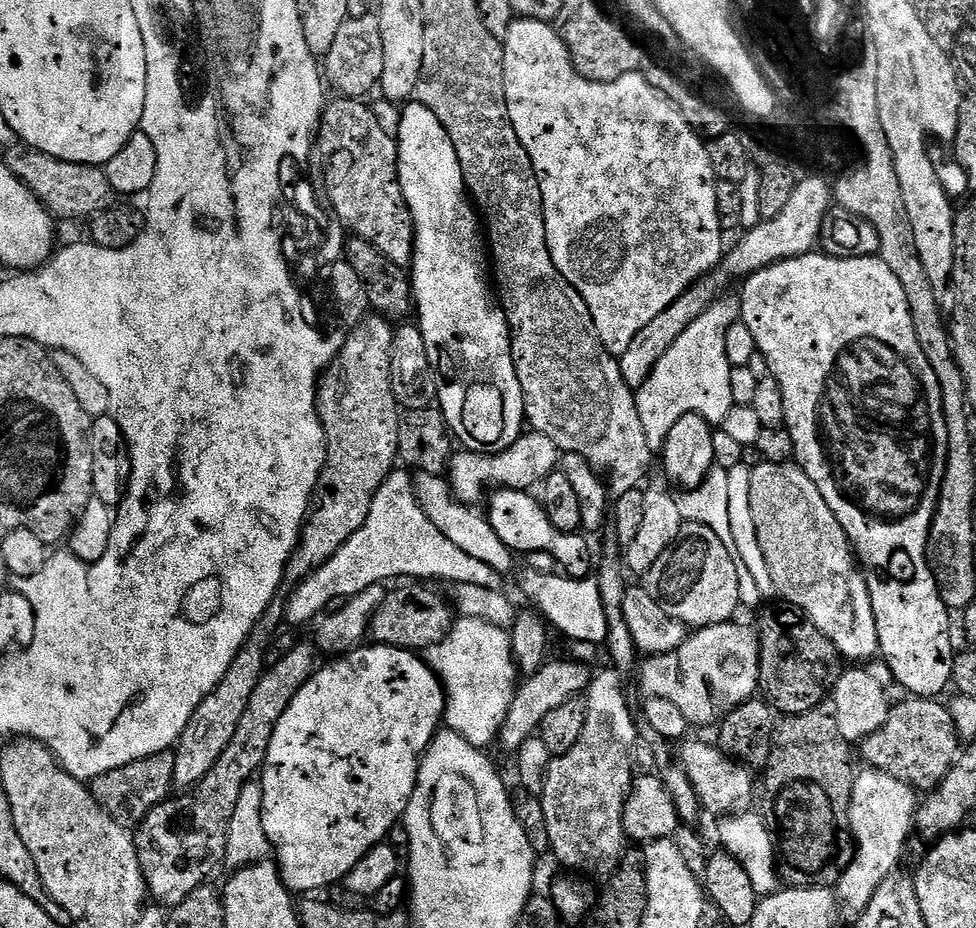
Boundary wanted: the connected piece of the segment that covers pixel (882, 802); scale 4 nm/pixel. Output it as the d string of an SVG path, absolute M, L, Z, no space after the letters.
M864 768L861 769L856 776L856 793L855 801L860 801L860 831L856 830L854 838L856 841L856 847L854 850L853 859L849 861L849 864L843 869L844 874L841 876L838 882L837 895L843 900L856 901L858 894L862 897L862 900L866 900L874 892L880 882L890 874L890 872L901 865L901 858L906 848L906 842L910 834L910 830L913 831L915 823L915 814L918 807L918 798L916 800L917 793L911 785L904 783L901 780L897 780L892 775L888 775L885 772L878 771L876 768Z

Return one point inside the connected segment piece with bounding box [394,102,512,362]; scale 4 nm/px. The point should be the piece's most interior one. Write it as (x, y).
(449, 262)

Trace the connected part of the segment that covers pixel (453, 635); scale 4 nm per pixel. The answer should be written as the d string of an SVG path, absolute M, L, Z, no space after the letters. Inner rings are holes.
M460 618L456 625L452 625L447 629L445 636L438 643L432 645L426 652L426 663L432 672L435 673L437 679L440 682L441 688L444 691L444 713L442 715L443 723L449 731L454 731L464 737L466 737L471 744L477 748L484 750L487 749L487 744L497 739L500 733L500 728L503 726L504 720L507 718L507 710L511 706L511 700L515 696L515 692L518 685L518 669L512 653L512 638L511 635L505 629L496 628L494 625L488 623L485 620L475 620L473 618Z

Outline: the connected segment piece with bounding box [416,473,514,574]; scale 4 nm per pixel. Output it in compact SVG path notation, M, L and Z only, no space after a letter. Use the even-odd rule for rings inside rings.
M421 473L417 477L416 488L418 499L429 521L455 547L466 552L472 559L486 563L500 574L505 574L511 568L512 559L514 559L513 553L498 538L487 517L481 511L479 514L478 511L468 509L463 503L457 502L449 483L443 477Z

